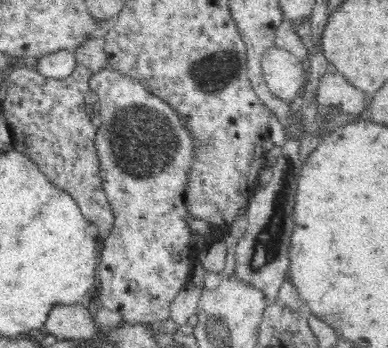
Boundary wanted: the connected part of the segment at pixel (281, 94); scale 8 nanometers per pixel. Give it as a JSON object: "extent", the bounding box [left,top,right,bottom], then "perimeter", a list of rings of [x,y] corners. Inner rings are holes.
{"extent":[261,47,306,103],"perimeter":[[[278,47],[266,50],[261,63],[265,82],[273,95],[293,103],[293,98],[302,93],[305,85],[306,63]]]}

